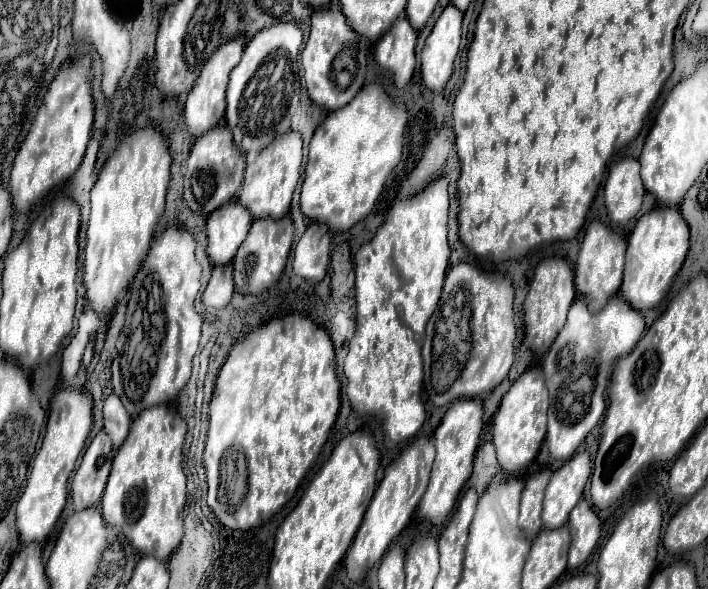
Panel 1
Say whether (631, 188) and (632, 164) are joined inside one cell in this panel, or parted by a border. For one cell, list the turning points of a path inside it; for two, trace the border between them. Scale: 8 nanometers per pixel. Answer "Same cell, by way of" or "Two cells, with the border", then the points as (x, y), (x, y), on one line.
Same cell, by way of (630, 176)

